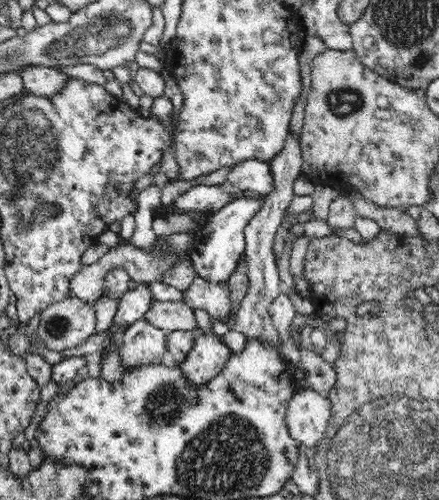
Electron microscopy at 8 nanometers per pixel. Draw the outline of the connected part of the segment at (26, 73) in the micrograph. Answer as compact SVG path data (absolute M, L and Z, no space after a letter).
M28 65L19 72L24 87L34 95L53 97L54 93L66 83L68 75L44 65Z

